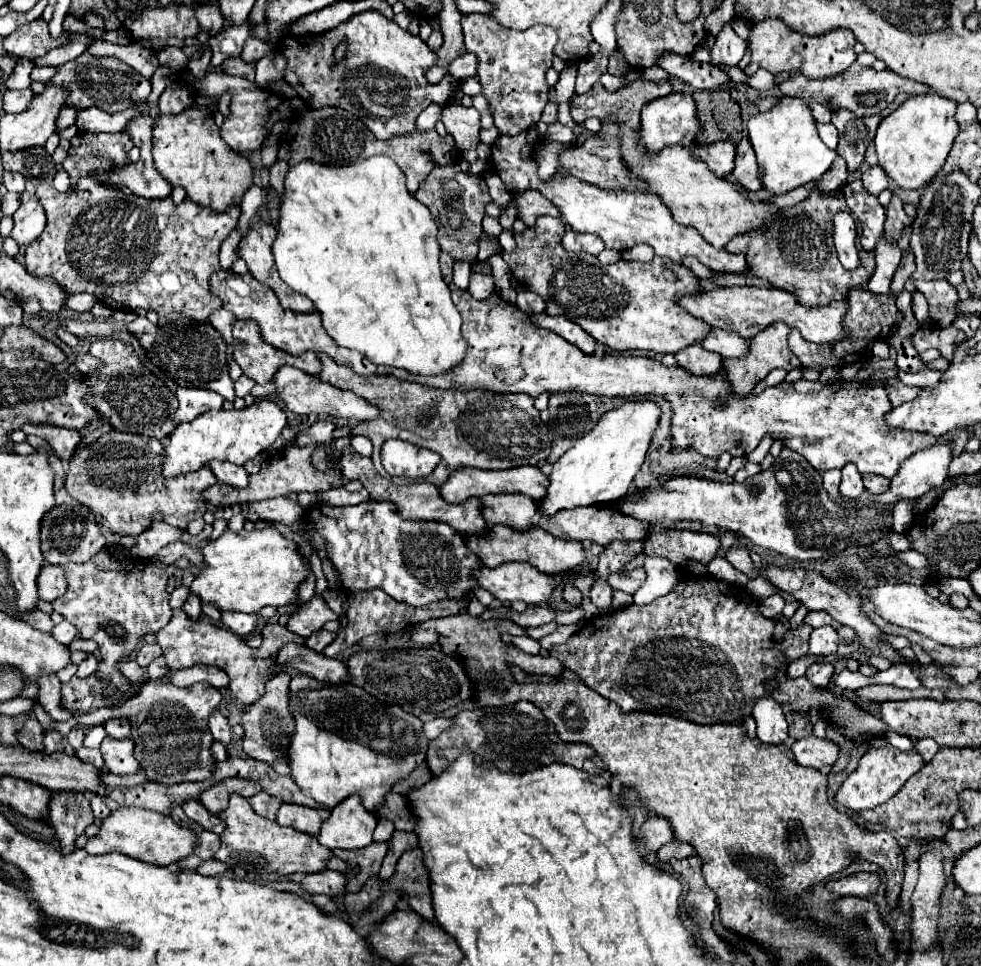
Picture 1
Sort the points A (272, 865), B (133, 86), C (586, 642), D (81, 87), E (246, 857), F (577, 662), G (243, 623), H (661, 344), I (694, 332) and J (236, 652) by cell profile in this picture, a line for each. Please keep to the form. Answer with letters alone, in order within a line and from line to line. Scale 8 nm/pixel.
A E
B D
C F
G
H I
J

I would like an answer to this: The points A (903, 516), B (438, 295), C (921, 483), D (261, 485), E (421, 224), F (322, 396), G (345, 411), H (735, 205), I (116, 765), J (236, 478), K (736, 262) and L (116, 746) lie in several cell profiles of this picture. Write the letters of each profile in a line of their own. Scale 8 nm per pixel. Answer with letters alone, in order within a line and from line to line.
A
B E
C
D
F G
H
I L
J
K

